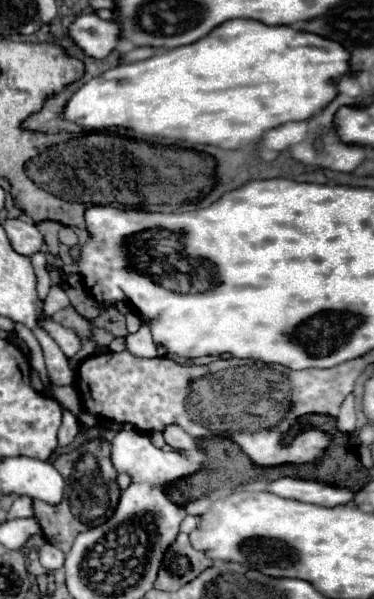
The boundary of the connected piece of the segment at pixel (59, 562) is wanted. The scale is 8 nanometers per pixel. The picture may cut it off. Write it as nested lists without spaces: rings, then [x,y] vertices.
[[[46,542],[40,548],[40,564],[46,572],[54,572],[54,570],[64,566],[64,552],[58,550],[56,546],[52,546],[50,542]]]

